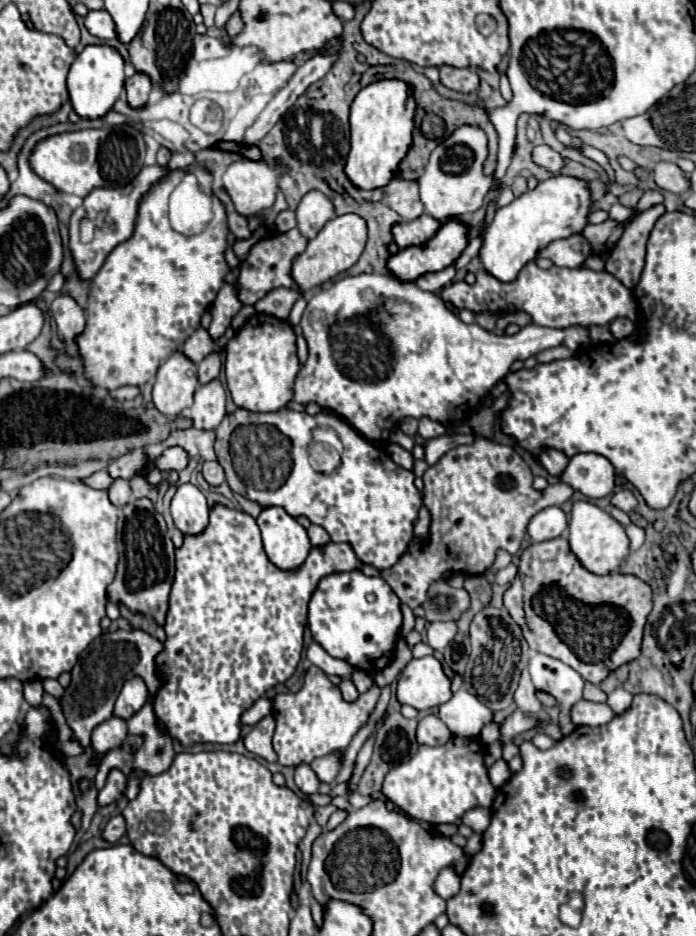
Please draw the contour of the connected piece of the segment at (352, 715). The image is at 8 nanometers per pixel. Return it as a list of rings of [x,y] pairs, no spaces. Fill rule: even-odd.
[[[311,666],[299,692],[277,694],[273,700],[273,718],[277,722],[273,748],[277,756],[281,756],[277,762],[281,762],[281,766],[299,766],[309,764],[309,756],[329,756],[333,752],[345,754],[353,736],[363,724],[367,724],[375,710],[379,694],[381,688],[373,684],[367,692],[359,694],[355,702],[345,702],[339,688],[329,682],[327,674],[321,668]]]

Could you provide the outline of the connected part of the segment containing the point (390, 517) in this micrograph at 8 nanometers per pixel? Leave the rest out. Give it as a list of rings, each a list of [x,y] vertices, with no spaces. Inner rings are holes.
[[[237,408],[233,414],[227,414],[223,418],[215,434],[217,434],[215,440],[217,462],[223,466],[227,484],[235,494],[245,496],[263,508],[281,506],[293,518],[307,516],[311,524],[317,524],[327,530],[331,542],[349,544],[363,564],[373,564],[379,570],[391,568],[407,552],[409,542],[413,538],[413,520],[417,520],[417,512],[423,504],[413,484],[415,474],[395,464],[387,454],[387,450],[371,444],[343,418],[337,418],[335,414],[329,412],[319,412],[315,416],[309,416],[307,412],[295,412],[289,408],[281,408],[277,412],[267,412],[267,414],[255,414]],[[321,426],[333,428],[341,436],[347,456],[347,466],[341,466],[335,474],[329,476],[311,470],[307,460],[307,444],[311,440],[311,430]]]

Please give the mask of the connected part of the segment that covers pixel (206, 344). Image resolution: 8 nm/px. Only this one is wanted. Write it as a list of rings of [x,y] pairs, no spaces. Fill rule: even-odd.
[[[197,328],[197,332],[193,332],[193,336],[189,336],[189,340],[185,340],[185,344],[179,348],[179,352],[183,352],[193,364],[199,364],[209,352],[213,350],[221,350],[207,334],[207,330]]]

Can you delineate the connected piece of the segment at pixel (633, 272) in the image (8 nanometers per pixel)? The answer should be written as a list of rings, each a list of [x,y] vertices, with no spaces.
[[[653,206],[641,214],[637,214],[627,228],[623,230],[619,242],[611,250],[609,260],[605,262],[605,270],[613,274],[625,288],[633,290],[639,282],[639,276],[645,266],[645,244],[655,220],[665,212],[665,206]]]

